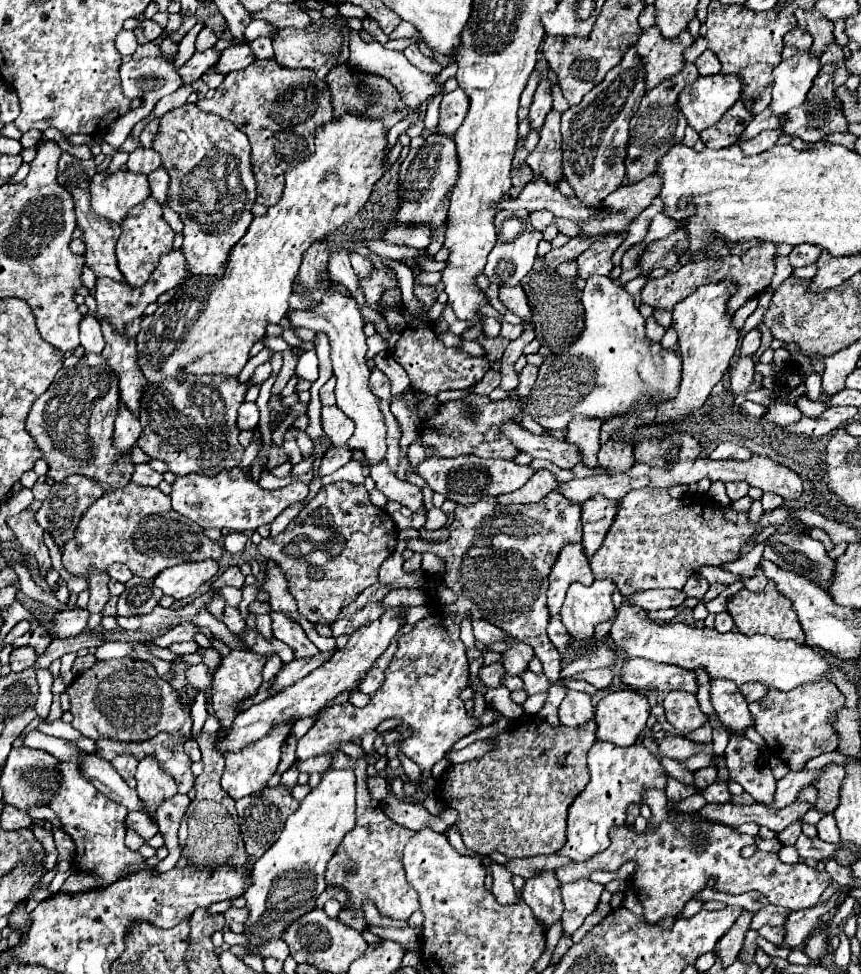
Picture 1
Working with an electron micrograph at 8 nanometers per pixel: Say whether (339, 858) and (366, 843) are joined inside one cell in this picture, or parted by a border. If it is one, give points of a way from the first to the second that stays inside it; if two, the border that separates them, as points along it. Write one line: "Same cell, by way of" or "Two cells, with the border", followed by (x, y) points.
Same cell, by way of (361, 858)

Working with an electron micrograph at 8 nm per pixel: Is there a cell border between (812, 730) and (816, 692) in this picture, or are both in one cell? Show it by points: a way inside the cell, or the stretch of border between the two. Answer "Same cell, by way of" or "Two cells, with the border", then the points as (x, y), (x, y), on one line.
Same cell, by way of (819, 729), (814, 720)

